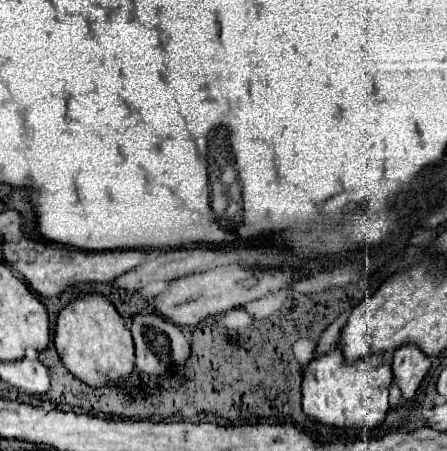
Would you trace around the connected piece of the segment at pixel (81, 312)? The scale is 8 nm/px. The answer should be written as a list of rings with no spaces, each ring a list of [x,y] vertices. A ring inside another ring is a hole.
[[[104,295],[74,297],[60,313],[54,329],[56,351],[66,369],[92,387],[122,381],[134,369],[134,343],[130,329]]]

